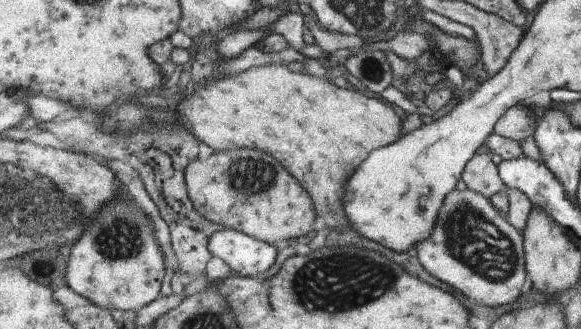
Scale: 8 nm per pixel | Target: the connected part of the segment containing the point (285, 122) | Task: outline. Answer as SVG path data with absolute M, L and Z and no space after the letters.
M286 64L260 66L238 76L215 76L216 80L211 76L210 84L198 88L190 97L189 105L181 114L186 129L214 151L242 150L244 146L252 146L276 156L278 162L311 193L317 214L325 218L330 228L348 222L342 210L342 196L348 192L348 182L358 172L356 168L360 168L372 152L396 144L404 136L402 123L405 115L395 106L362 90L340 88L327 76L318 78L303 70L294 72Z

